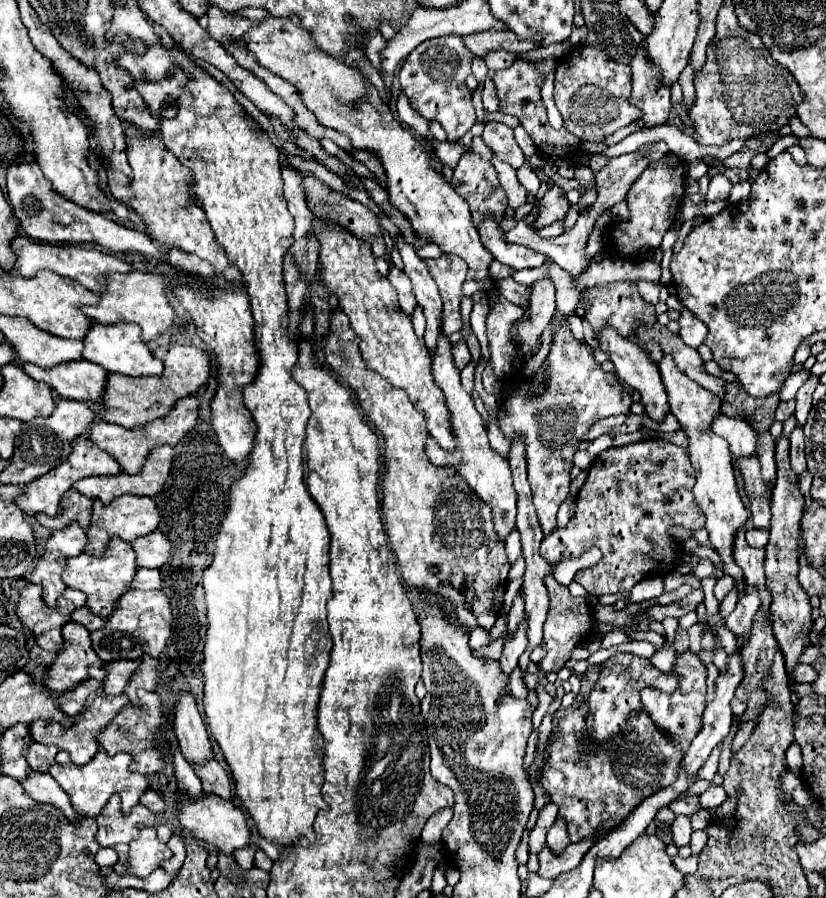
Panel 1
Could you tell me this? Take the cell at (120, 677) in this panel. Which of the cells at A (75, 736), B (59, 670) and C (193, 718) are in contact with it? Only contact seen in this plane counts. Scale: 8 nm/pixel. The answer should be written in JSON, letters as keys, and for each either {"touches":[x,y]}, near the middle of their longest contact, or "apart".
{"A":{"touches":[110,694]},"B":{"touches":[104,671]},"C":"apart"}

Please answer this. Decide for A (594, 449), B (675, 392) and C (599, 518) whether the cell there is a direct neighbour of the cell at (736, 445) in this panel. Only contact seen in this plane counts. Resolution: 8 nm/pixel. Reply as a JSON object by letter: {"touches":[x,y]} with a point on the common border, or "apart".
{"A":"apart","B":{"touches":[720,435]},"C":"apart"}

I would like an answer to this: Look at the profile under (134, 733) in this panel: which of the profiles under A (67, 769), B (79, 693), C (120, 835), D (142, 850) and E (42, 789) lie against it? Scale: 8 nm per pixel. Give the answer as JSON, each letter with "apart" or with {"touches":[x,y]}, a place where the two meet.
{"A":{"touches":[130,761]},"B":"apart","C":"apart","D":"apart","E":"apart"}

